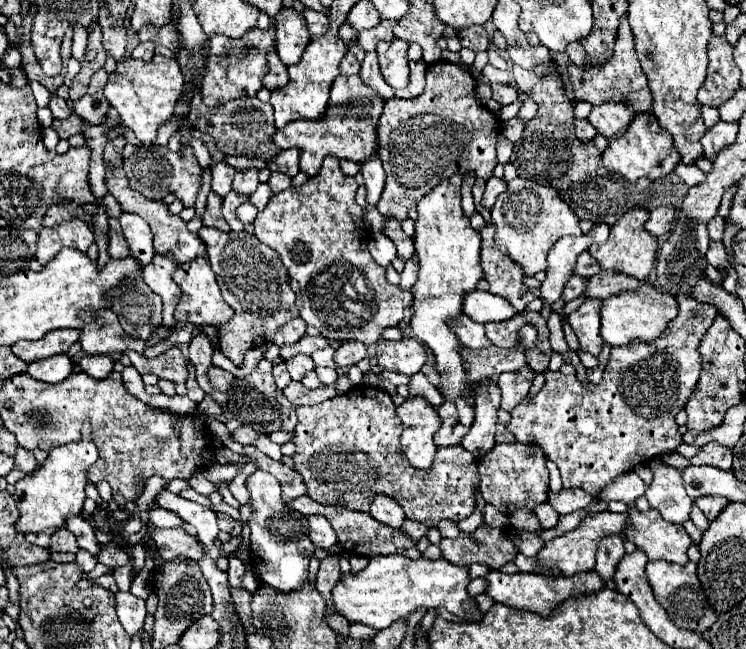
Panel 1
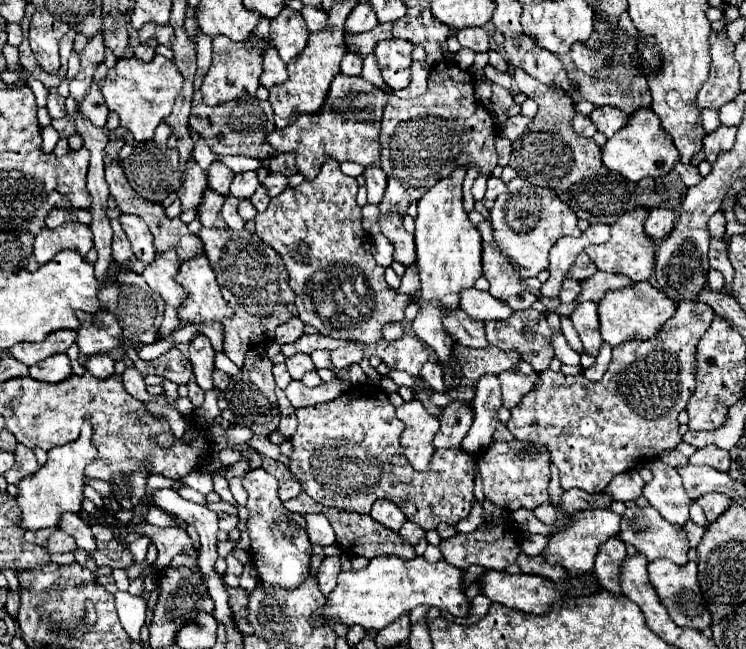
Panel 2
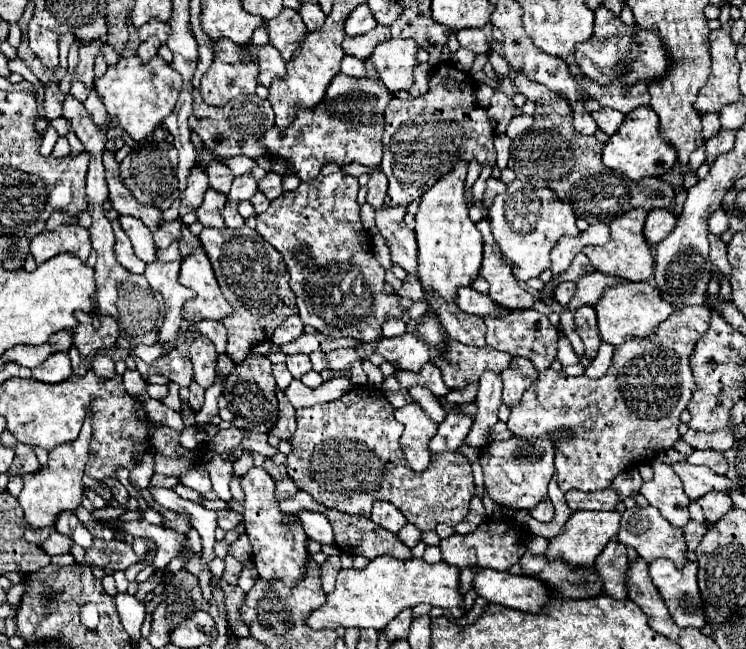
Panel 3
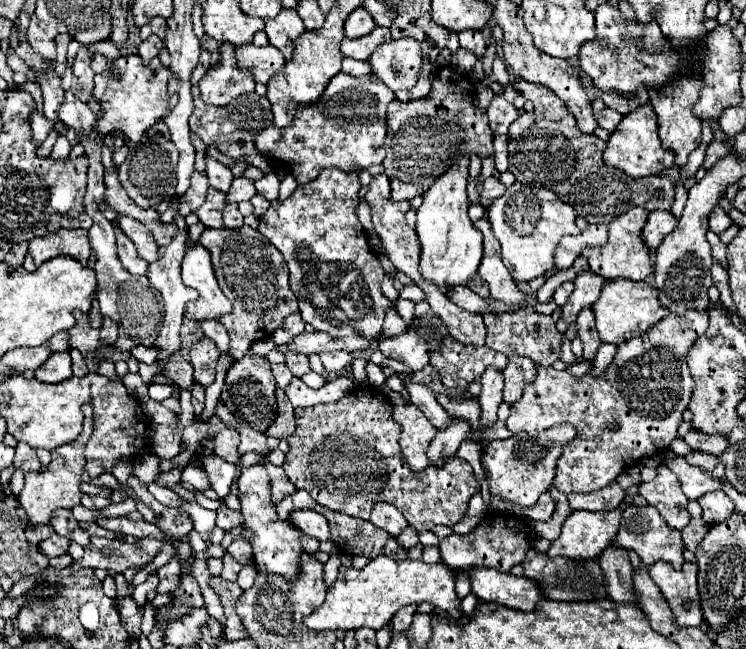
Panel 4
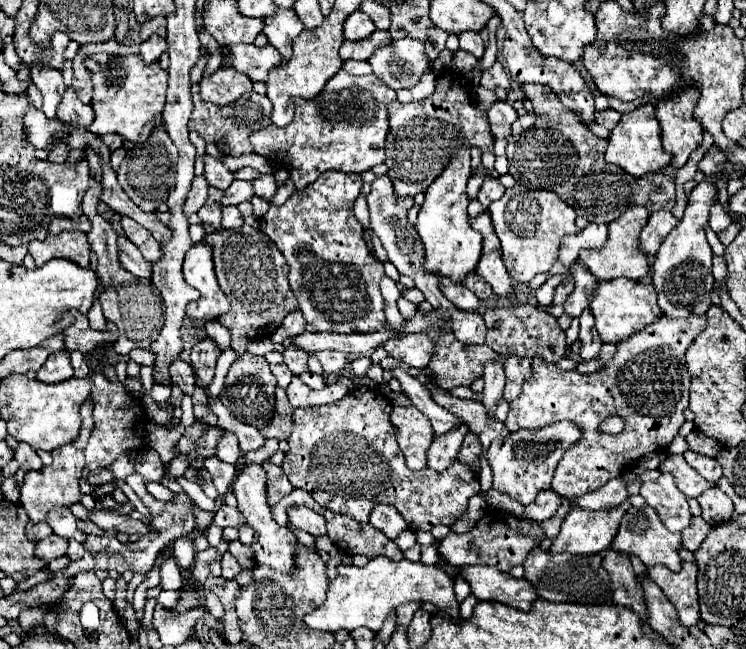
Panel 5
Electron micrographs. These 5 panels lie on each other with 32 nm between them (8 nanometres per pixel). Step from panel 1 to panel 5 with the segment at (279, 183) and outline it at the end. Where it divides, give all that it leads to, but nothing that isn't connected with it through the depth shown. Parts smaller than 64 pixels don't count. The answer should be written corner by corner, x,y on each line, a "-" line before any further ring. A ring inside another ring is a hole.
260,174
254,182
254,194
264,198
264,200
270,200
274,194
276,194
276,182
274,182
274,176
272,174

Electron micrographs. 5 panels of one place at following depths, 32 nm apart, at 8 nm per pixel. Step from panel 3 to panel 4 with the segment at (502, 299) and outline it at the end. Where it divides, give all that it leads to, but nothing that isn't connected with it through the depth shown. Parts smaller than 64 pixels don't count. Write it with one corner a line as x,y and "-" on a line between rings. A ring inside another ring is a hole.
482,216
478,222
474,222
474,226
484,234
484,256
478,274
488,282
490,296
494,300
506,302
508,306
524,306
526,294
518,290
508,268
504,268
504,262
500,258
500,244
490,228
488,216

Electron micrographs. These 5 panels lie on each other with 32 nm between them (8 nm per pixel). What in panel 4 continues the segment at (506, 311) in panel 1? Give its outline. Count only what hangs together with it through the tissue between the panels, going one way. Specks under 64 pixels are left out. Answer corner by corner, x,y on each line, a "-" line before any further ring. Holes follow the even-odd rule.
454,286
448,290
448,298
458,306
464,308
468,312
476,312
482,314
488,308
488,302
480,296
476,296
476,292
472,292
468,286

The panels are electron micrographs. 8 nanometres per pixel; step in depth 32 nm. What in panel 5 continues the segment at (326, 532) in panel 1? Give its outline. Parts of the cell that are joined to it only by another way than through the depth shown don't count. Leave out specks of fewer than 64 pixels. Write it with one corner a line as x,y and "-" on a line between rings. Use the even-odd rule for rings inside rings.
292,506
292,508
288,508
288,518
290,518
290,522
294,526
310,532
312,536
326,534
324,518
320,514
316,514
314,510
306,508
306,506

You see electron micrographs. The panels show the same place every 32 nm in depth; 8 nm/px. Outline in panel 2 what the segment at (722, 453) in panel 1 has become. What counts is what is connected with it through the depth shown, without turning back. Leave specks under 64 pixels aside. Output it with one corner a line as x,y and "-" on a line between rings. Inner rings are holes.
706,446
702,450
696,450
690,456
690,464
706,464
718,472
728,472
728,468
730,468
728,452
716,448
716,446

